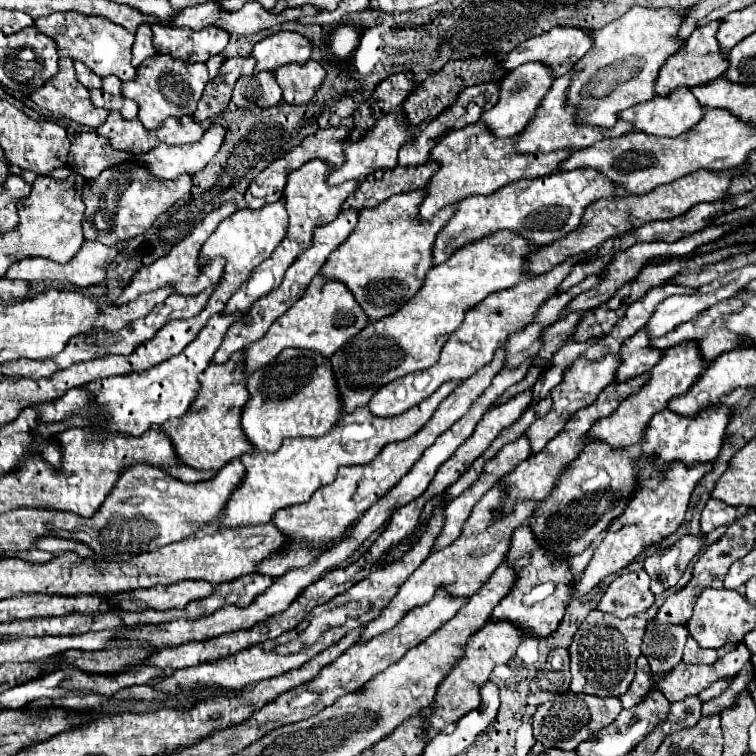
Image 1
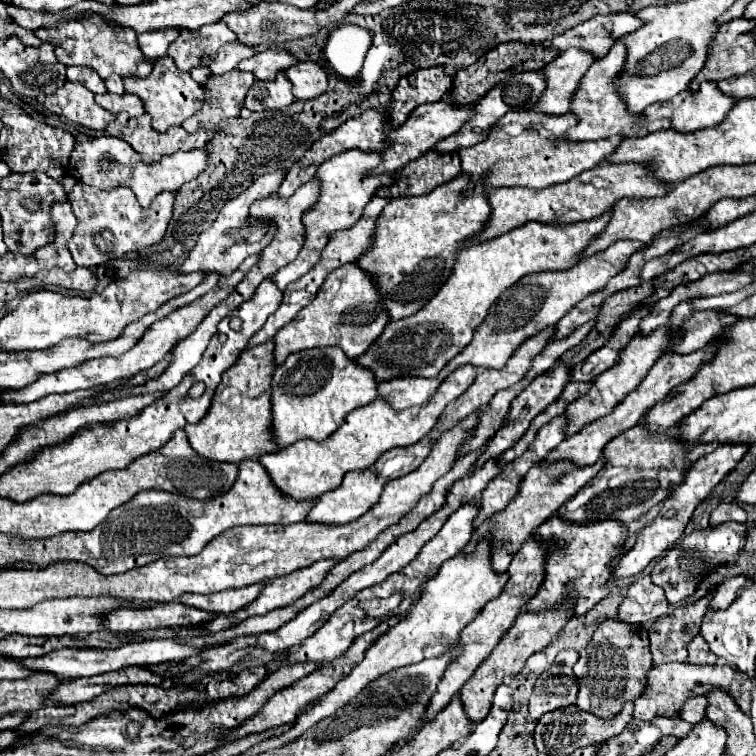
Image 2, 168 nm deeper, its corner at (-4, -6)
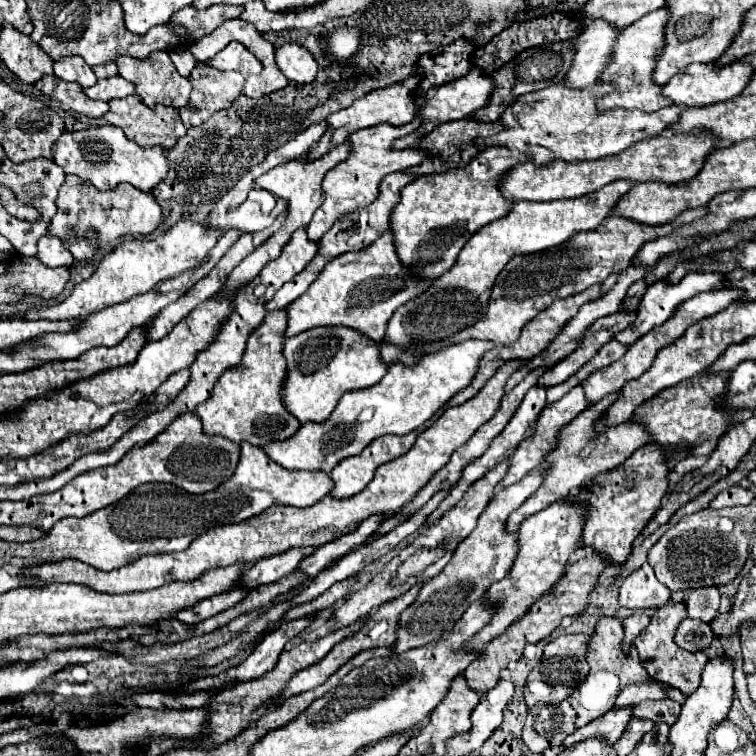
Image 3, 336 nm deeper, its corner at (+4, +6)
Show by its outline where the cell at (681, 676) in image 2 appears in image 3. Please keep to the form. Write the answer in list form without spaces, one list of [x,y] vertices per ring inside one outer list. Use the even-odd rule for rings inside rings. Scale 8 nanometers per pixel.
[[[645,700],[637,706],[633,706],[633,716],[639,718],[649,718],[653,722],[665,722],[665,724],[673,724],[679,716],[679,704],[673,700]]]

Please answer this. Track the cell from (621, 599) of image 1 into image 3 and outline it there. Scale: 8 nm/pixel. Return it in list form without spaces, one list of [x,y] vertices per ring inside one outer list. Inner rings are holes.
[[[649,564],[633,570],[619,588],[619,604],[631,610],[663,606],[669,602],[669,596],[671,590],[657,580]]]

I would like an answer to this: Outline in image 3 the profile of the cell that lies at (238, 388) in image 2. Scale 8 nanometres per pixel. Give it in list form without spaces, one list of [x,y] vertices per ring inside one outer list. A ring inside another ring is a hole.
[[[285,310],[269,312],[263,324],[255,328],[255,332],[251,332],[241,364],[227,368],[217,380],[211,398],[195,408],[195,414],[201,418],[203,432],[207,436],[223,436],[233,444],[249,442],[253,446],[265,446],[275,440],[285,440],[297,432],[301,424],[285,410],[279,396],[283,376],[287,370],[285,358],[281,354],[285,326]]]

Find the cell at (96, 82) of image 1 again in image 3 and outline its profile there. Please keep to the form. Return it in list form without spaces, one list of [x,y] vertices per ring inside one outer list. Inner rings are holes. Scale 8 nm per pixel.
[[[67,56],[67,58],[57,60],[55,62],[55,76],[59,76],[61,80],[77,82],[83,88],[93,86],[97,82],[97,76],[93,74],[91,66],[87,66],[81,56]]]

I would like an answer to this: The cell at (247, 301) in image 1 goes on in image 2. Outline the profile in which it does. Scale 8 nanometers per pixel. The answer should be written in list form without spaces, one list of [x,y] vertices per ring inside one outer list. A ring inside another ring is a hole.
[[[355,148],[355,150],[347,150],[339,156],[333,156],[331,160],[327,160],[327,164],[323,164],[323,168],[319,168],[319,172],[315,176],[321,180],[323,192],[319,194],[319,204],[315,204],[317,208],[307,212],[307,220],[305,220],[305,224],[307,224],[307,244],[303,246],[303,252],[299,252],[295,262],[291,262],[287,268],[279,270],[273,276],[279,290],[285,290],[291,282],[295,282],[303,274],[307,274],[319,262],[321,252],[329,242],[329,236],[337,230],[347,230],[347,228],[355,226],[357,220],[363,214],[363,208],[375,196],[375,192],[379,188],[391,186],[395,182],[393,176],[389,176],[389,174],[383,174],[383,176],[365,174],[365,172],[377,168],[381,164],[381,158],[383,158],[381,152],[363,152],[363,150]]]

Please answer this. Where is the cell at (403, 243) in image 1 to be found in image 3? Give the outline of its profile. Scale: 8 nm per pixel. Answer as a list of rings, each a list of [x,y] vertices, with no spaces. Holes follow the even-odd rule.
[[[485,148],[467,166],[451,168],[441,174],[427,174],[415,178],[403,186],[399,204],[391,210],[391,234],[399,260],[411,274],[423,282],[437,280],[447,272],[465,242],[485,224],[505,216],[511,210],[499,188],[499,176],[519,162],[527,162],[527,156],[507,148]]]

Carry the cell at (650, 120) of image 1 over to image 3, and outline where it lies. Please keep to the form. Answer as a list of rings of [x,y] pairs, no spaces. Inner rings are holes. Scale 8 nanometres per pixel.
[[[733,62],[733,64],[719,66],[719,68],[713,66],[713,64],[691,64],[683,72],[675,74],[661,88],[661,94],[665,98],[671,98],[673,104],[677,104],[677,106],[703,108],[703,106],[711,106],[711,104],[725,102],[725,100],[731,100],[731,98],[739,96],[741,90],[751,80],[751,74],[753,74],[753,68],[749,64],[743,64],[743,62]]]

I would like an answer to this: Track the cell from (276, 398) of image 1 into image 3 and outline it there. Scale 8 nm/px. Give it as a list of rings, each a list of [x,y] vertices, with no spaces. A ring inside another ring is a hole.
[[[319,326],[287,338],[283,356],[287,360],[287,376],[283,380],[281,400],[301,424],[327,420],[345,392],[369,388],[387,372],[379,356],[379,344],[343,326]]]

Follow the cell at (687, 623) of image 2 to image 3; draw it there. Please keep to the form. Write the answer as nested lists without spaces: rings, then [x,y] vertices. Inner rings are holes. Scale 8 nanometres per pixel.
[[[669,602],[665,606],[659,606],[655,610],[655,616],[651,618],[651,624],[639,634],[639,638],[635,638],[635,646],[639,650],[639,658],[641,658],[643,666],[647,668],[649,676],[653,676],[659,682],[677,686],[683,694],[689,696],[691,692],[695,692],[695,688],[699,688],[703,668],[709,660],[703,652],[687,652],[675,644],[675,640],[673,640],[675,628],[685,618],[687,618],[687,608],[683,602]]]

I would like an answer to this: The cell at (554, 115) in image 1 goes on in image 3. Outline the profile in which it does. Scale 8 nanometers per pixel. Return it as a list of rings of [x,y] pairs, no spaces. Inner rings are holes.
[[[661,8],[661,10],[655,10],[655,12],[635,20],[635,24],[629,24],[627,28],[623,28],[619,32],[619,36],[615,38],[613,54],[611,54],[611,64],[607,64],[607,68],[603,68],[603,72],[599,74],[601,84],[613,86],[611,94],[597,98],[597,110],[599,112],[613,110],[613,108],[625,108],[625,110],[637,108],[637,110],[645,110],[645,112],[655,112],[655,110],[671,106],[671,100],[661,96],[661,86],[651,82],[655,58],[661,52],[659,48],[663,48],[665,22],[667,22],[667,10]]]

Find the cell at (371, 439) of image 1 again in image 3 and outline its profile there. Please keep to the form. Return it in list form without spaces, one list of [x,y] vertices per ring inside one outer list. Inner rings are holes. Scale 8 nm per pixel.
[[[465,340],[443,348],[435,354],[425,354],[413,368],[393,364],[387,374],[365,390],[347,392],[333,414],[321,424],[301,424],[295,436],[263,446],[265,454],[287,470],[331,472],[341,460],[361,454],[363,448],[383,434],[409,434],[427,422],[455,392],[465,388],[477,372],[481,356],[493,342]]]

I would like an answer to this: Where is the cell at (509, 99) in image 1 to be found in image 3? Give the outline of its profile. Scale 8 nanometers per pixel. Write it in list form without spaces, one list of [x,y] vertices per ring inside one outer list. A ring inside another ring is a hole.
[[[595,20],[585,26],[585,30],[573,40],[575,42],[575,60],[563,78],[567,88],[587,88],[593,86],[601,70],[611,62],[611,46],[619,34],[605,20]]]

